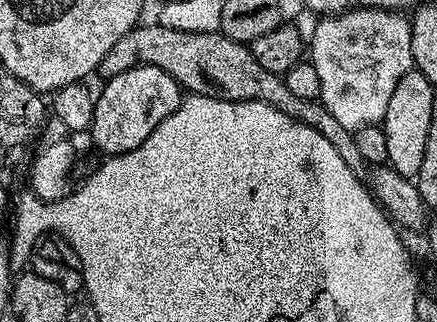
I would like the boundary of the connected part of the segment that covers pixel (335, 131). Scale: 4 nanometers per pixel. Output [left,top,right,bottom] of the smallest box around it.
[97,22,369,180]

